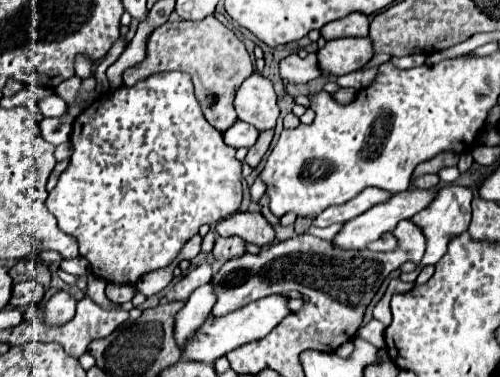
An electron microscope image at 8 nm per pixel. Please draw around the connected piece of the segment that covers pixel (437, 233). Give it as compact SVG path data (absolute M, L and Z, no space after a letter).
M451 185L451 187L441 189L441 191L437 193L437 199L435 199L427 209L423 209L423 211L419 211L417 215L411 217L411 221L423 231L425 241L427 241L427 249L425 249L425 255L423 255L423 259L421 259L421 263L417 265L415 271L411 271L411 273L401 273L401 281L415 283L415 279L417 279L417 275L421 273L423 267L435 265L435 263L443 257L449 239L451 239L453 235L459 235L459 233L467 231L467 227L469 227L469 223L471 223L471 201L473 201L473 191L471 191L471 189Z

